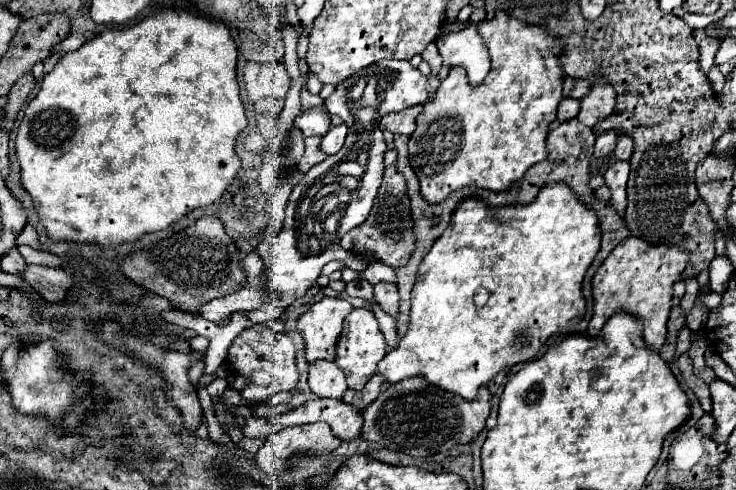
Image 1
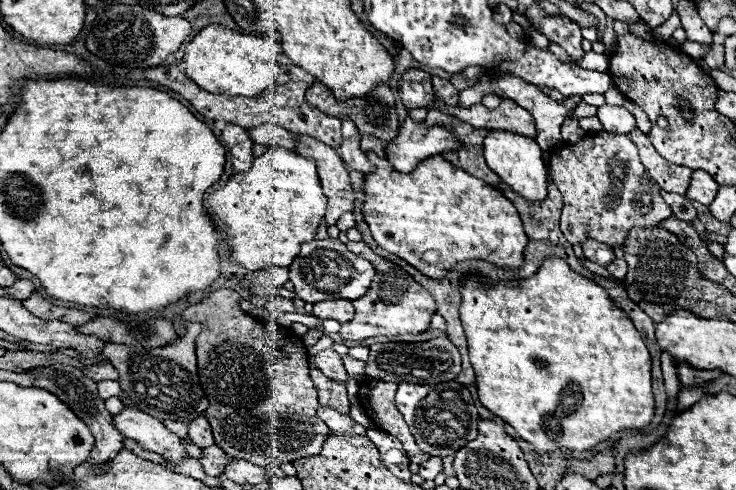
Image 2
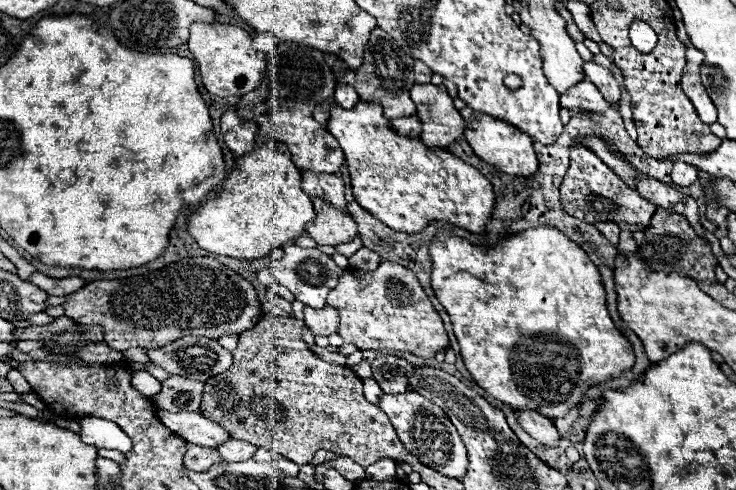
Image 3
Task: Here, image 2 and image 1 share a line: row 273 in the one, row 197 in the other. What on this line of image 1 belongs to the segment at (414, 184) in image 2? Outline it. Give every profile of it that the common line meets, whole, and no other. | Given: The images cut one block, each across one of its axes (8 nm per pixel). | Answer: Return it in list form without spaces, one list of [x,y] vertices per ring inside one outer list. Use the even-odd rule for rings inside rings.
[[[496,12],[494,20],[490,22],[482,20],[478,24],[478,34],[482,36],[492,60],[486,80],[480,86],[470,88],[466,82],[466,72],[462,68],[452,68],[448,78],[440,84],[436,98],[428,102],[422,114],[416,118],[416,130],[408,142],[408,156],[420,182],[420,194],[430,204],[440,204],[452,192],[466,186],[506,192],[512,188],[512,184],[524,178],[528,168],[540,160],[546,160],[548,156],[548,124],[556,118],[556,106],[562,100],[564,72],[556,60],[562,42],[548,38],[542,28],[512,20],[502,12]]]

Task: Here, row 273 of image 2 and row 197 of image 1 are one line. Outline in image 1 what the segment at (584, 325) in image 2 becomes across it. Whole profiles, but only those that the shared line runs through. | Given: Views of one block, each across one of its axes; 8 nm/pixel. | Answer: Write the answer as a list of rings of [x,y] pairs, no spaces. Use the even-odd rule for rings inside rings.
[[[564,184],[544,186],[538,192],[538,196],[534,198],[532,204],[514,206],[514,208],[490,208],[482,200],[464,200],[454,210],[448,228],[434,242],[434,246],[424,256],[424,260],[422,260],[422,264],[418,268],[416,284],[412,288],[412,306],[410,306],[408,332],[398,342],[398,348],[388,350],[386,356],[378,364],[378,374],[384,376],[384,380],[386,380],[382,384],[382,390],[386,390],[388,386],[398,384],[400,380],[406,380],[406,378],[424,378],[424,380],[428,380],[428,384],[432,384],[432,386],[436,386],[436,388],[440,388],[444,392],[458,394],[464,400],[474,400],[478,388],[488,384],[488,382],[492,382],[492,378],[498,372],[510,370],[512,366],[516,366],[520,362],[528,362],[528,360],[536,358],[536,354],[542,348],[542,344],[554,332],[558,332],[562,328],[570,328],[570,326],[578,324],[584,318],[586,308],[584,308],[584,296],[582,296],[582,280],[584,280],[584,274],[586,274],[588,266],[592,264],[594,256],[598,254],[598,248],[600,248],[600,228],[598,228],[596,214],[592,210],[588,210],[584,204],[580,204],[576,194]]]

